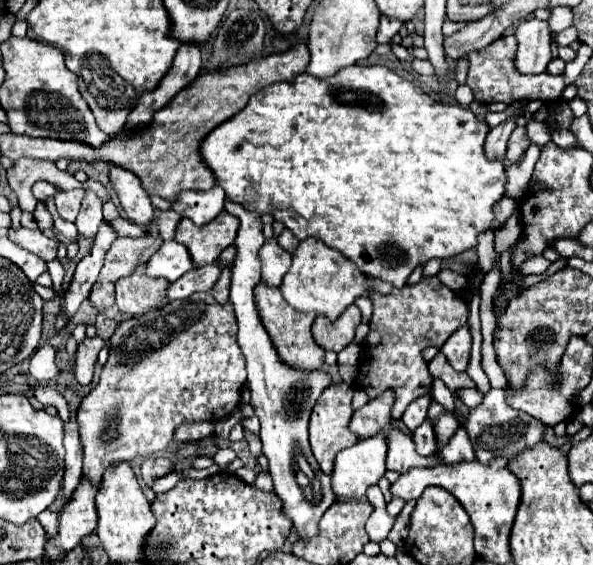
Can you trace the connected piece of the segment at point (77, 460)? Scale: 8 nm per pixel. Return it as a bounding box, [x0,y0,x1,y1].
[63,415,83,499]

